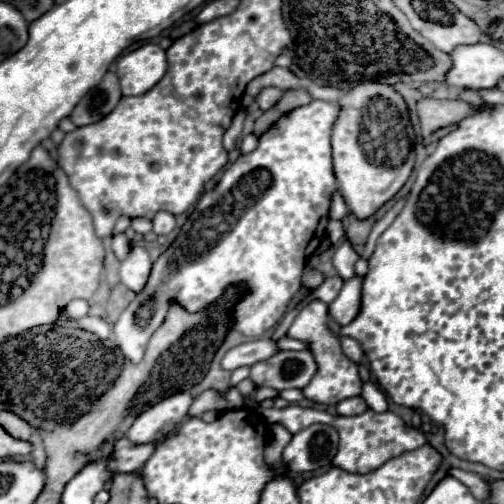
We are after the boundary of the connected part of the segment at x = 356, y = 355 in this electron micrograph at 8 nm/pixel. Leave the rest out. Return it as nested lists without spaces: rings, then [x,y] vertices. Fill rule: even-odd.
[[[342,336],[340,342],[342,342],[344,354],[346,354],[352,362],[360,362],[360,358],[362,358],[362,348],[360,348],[360,344],[358,344],[354,338],[346,338],[346,336]]]

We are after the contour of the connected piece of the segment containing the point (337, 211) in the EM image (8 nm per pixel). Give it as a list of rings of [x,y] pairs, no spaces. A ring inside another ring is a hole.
[[[336,192],[332,196],[332,206],[330,206],[330,218],[332,220],[342,220],[348,214],[348,206],[344,204],[344,198]]]

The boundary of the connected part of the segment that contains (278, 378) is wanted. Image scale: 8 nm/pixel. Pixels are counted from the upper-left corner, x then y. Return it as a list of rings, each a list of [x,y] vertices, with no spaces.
[[[308,350],[302,352],[278,352],[268,360],[256,362],[250,368],[250,380],[256,386],[268,386],[276,390],[304,388],[316,372],[316,362]]]

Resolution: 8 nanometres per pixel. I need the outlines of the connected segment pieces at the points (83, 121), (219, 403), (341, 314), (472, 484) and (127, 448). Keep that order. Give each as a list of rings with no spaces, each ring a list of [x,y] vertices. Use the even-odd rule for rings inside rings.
[[[108,72],[104,76],[104,80],[98,86],[94,86],[80,100],[80,104],[72,110],[70,120],[76,126],[94,124],[94,122],[102,120],[104,116],[108,116],[116,108],[120,98],[122,98],[122,92],[120,92],[120,84],[118,84],[118,76],[114,72]]]
[[[212,388],[212,390],[202,392],[198,398],[194,398],[194,402],[188,410],[188,416],[202,416],[208,410],[214,410],[214,412],[228,410],[228,400],[220,390]]]
[[[354,276],[344,282],[344,288],[340,290],[338,298],[328,306],[328,312],[340,326],[346,326],[358,316],[360,300],[362,300],[362,278]]]
[[[450,468],[448,474],[452,474],[452,476],[458,478],[464,486],[468,486],[474,498],[478,498],[478,500],[488,500],[488,496],[490,496],[490,492],[488,492],[488,482],[482,480],[478,474],[464,472],[464,470],[458,470],[458,468]]]
[[[120,442],[116,446],[116,460],[110,462],[110,470],[114,474],[118,472],[134,472],[146,464],[146,460],[154,454],[158,442],[148,442],[148,444],[126,444]]]

